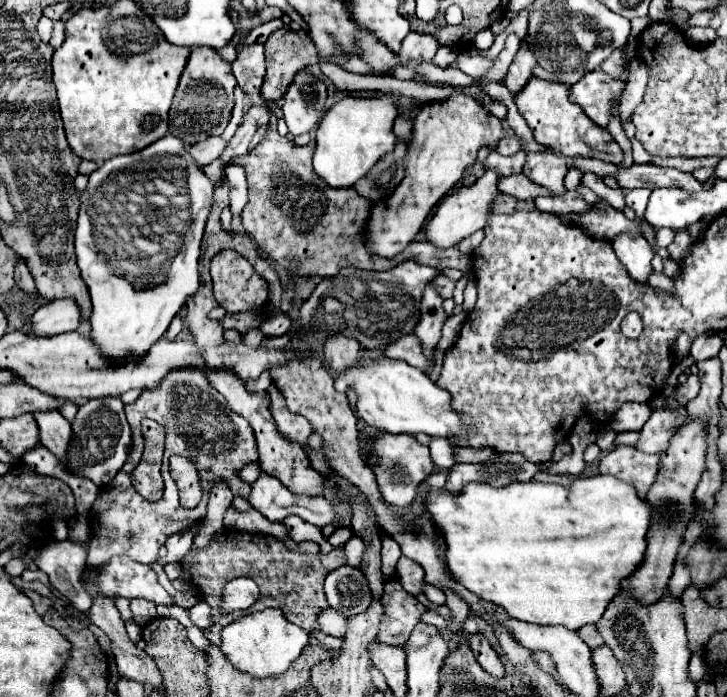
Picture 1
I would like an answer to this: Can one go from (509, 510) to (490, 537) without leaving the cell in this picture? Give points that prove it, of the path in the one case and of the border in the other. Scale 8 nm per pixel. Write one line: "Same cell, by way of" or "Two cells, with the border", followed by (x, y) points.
Same cell, by way of (501, 525)

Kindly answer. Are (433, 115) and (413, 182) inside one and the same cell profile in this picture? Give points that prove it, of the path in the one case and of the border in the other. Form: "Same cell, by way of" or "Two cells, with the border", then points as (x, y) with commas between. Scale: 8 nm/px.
Same cell, by way of (436, 117)

